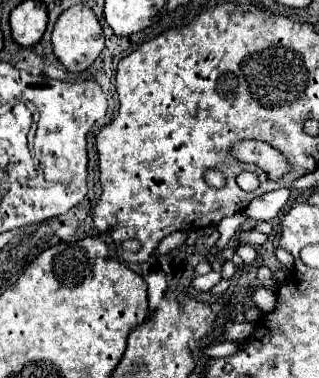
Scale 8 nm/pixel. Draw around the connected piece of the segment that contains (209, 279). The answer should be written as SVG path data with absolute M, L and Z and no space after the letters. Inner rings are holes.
M208 272L208 274L204 274L204 276L196 276L196 278L194 278L194 288L196 288L196 290L210 290L210 288L214 288L220 280L222 280L222 274L220 274L220 272Z

